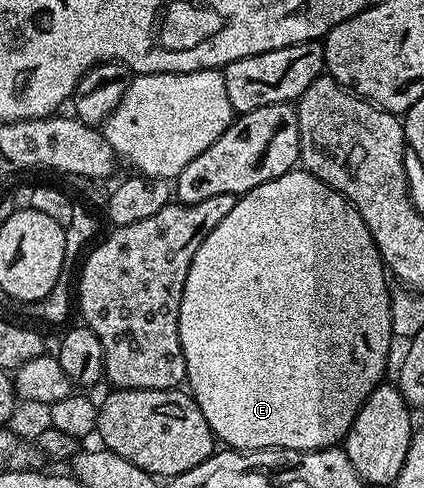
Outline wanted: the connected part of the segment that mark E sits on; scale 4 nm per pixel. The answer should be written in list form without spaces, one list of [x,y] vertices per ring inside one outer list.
[[[296,167],[290,173],[281,175],[269,183],[261,183],[261,187],[253,187],[253,191],[242,194],[236,200],[233,211],[229,211],[229,215],[225,215],[225,219],[221,219],[221,223],[217,223],[217,227],[213,227],[213,231],[209,231],[209,235],[205,235],[201,247],[197,247],[197,255],[193,255],[193,263],[189,263],[189,271],[185,275],[185,291],[181,295],[181,311],[179,312],[179,338],[181,339],[181,351],[185,355],[185,363],[187,364],[185,385],[191,396],[195,398],[201,415],[205,415],[207,425],[211,429],[211,432],[215,434],[216,438],[224,446],[240,451],[246,451],[248,449],[296,449],[297,451],[313,451],[314,449],[330,449],[338,446],[346,438],[349,427],[357,415],[357,411],[367,402],[367,396],[384,380],[383,372],[387,369],[387,356],[391,353],[391,341],[393,342],[393,334],[391,331],[392,290],[390,288],[387,289],[387,281],[389,282],[387,267],[383,264],[377,243],[373,243],[373,235],[369,235],[369,227],[365,227],[365,219],[361,219],[358,211],[336,189],[329,187],[324,181],[308,173],[306,169]]]

